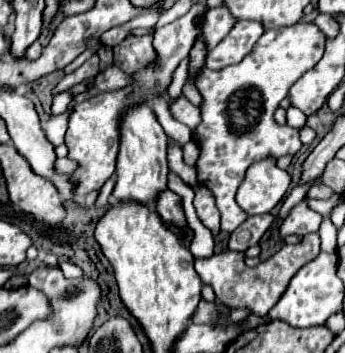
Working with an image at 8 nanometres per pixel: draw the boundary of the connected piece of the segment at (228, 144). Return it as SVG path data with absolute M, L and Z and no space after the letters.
M296 23L264 31L254 49L240 63L228 65L220 71L202 69L198 75L196 87L202 95L202 121L192 129L192 137L200 147L196 173L198 181L214 195L216 207L222 215L222 231L232 233L248 217L234 199L246 169L258 159L294 155L298 151L299 129L276 123L274 111L302 71L312 69L322 59L322 53L324 33L314 23Z

